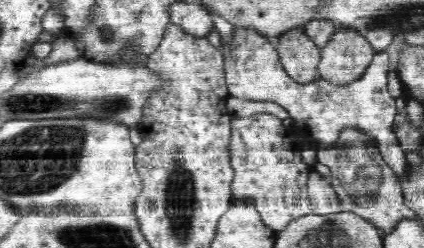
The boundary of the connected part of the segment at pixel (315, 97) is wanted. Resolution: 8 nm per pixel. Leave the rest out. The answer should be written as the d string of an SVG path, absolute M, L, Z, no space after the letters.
M234 26L230 39L222 48L225 57L225 84L229 97L251 101L273 101L284 107L289 117L303 127L321 149L331 149L344 130L353 129L373 141L383 161L396 173L401 173L408 164L405 152L394 134L393 125L397 108L388 92L390 58L386 52L377 52L369 67L356 80L348 84L334 84L321 77L309 83L297 83L282 67L272 38L264 36L254 27Z

